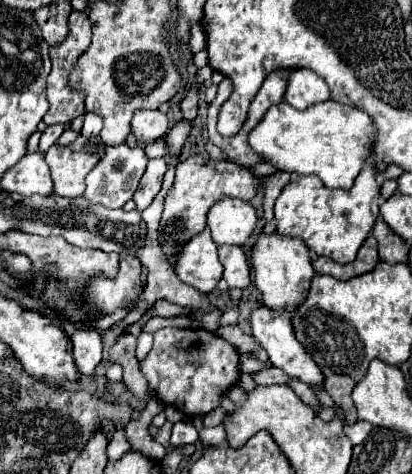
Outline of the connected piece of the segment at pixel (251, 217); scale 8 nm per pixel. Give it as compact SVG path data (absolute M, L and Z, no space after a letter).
M225 199L211 207L207 225L217 245L243 247L257 227L257 213L247 201Z

